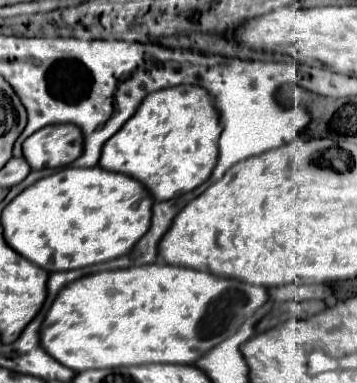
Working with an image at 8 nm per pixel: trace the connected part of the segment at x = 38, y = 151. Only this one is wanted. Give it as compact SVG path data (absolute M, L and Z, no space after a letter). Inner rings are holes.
M53 124L23 142L23 154L33 170L69 166L83 154L83 132L75 124Z

